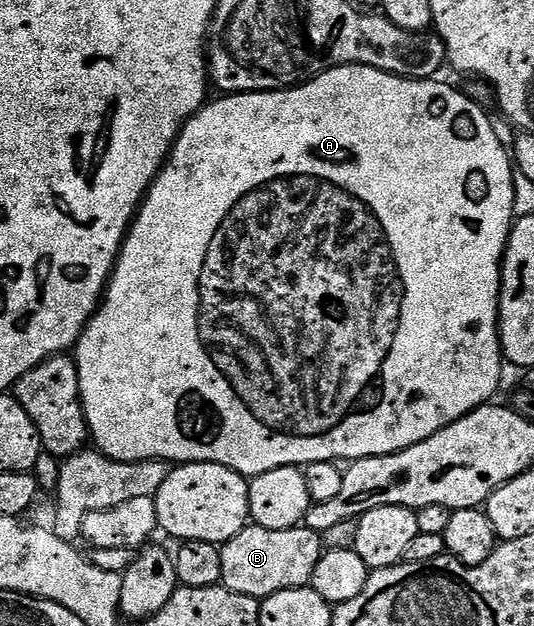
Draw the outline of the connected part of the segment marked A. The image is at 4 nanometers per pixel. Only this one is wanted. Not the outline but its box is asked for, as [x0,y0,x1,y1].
[74,64,516,478]

